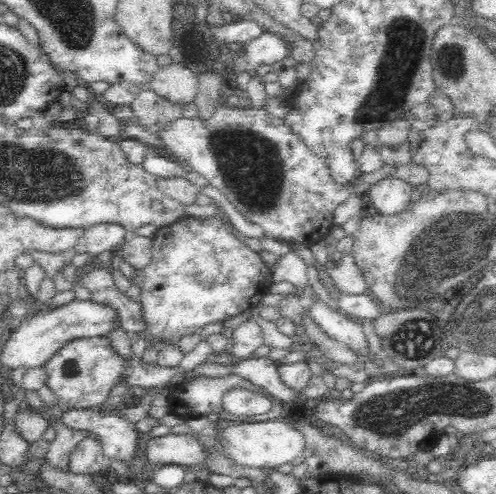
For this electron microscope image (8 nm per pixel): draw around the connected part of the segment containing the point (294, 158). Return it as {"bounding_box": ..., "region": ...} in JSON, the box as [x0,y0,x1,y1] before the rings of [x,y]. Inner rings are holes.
{"bounding_box":[153,106,353,246],"region":[[[220,106],[208,118],[182,116],[168,120],[153,134],[177,160],[185,162],[189,170],[201,174],[212,187],[226,195],[228,201],[248,220],[262,226],[266,236],[280,241],[310,246],[314,240],[324,238],[331,229],[334,209],[353,194],[346,186],[332,183],[325,160],[312,154],[304,142],[292,133],[284,119],[270,115],[265,108]]]}

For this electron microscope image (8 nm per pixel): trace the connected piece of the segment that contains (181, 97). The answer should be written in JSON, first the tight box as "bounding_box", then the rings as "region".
{"bounding_box":[147,62,198,104],"region":[[[184,62],[160,66],[148,80],[147,89],[164,96],[170,102],[187,104],[195,100],[198,88],[195,73]]]}

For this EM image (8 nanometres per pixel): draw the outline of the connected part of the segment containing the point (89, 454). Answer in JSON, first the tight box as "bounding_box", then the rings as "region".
{"bounding_box":[70,435,110,475],"region":[[[85,435],[76,443],[70,458],[72,472],[92,475],[95,472],[103,472],[110,466],[103,453],[101,442],[96,436]]]}

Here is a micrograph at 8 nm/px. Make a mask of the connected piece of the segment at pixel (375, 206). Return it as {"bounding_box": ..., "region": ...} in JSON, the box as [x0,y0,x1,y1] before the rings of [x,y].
{"bounding_box":[368,174,413,213],"region":[[[394,174],[374,182],[368,191],[372,210],[382,213],[398,212],[406,204],[410,204],[413,188],[410,182]]]}

